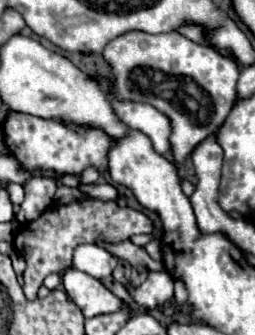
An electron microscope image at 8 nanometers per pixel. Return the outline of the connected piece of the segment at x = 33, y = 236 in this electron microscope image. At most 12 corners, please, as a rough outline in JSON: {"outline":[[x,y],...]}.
{"outline":[[112,200],[50,206],[18,226],[24,294],[72,264],[78,244],[150,234],[152,220]]}

